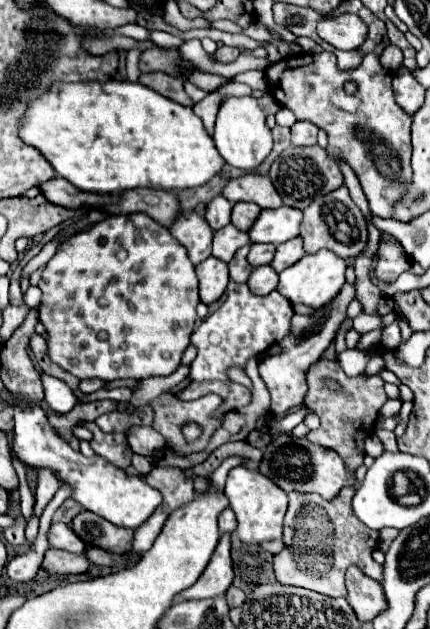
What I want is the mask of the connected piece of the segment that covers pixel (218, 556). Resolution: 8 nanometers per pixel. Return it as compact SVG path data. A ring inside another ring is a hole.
M222 535L220 543L206 565L202 577L184 593L178 595L178 601L196 601L196 599L212 599L228 591L232 585L234 571L232 571L232 559L230 559L230 535Z

